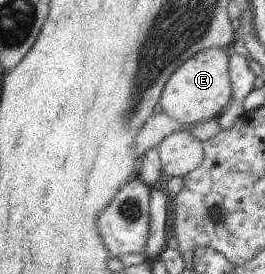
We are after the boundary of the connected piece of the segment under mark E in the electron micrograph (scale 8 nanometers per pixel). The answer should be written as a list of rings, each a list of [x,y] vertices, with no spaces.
[[[213,48],[198,53],[170,77],[162,93],[162,109],[185,125],[218,118],[234,99],[230,69],[230,56],[225,49]]]

